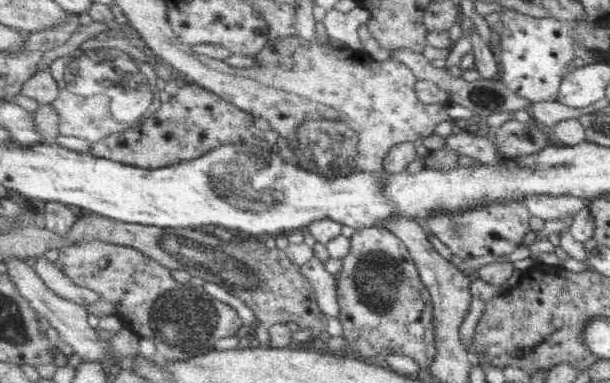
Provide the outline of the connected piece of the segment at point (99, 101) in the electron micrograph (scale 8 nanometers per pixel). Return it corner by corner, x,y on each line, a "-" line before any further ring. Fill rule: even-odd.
67,55
62,58
58,58
51,70
54,78
58,81
58,88
60,88
59,99
53,104
61,112
61,134
66,136
76,136
78,138
86,139
90,143
104,140
107,136
114,133
126,132
135,125
131,123
119,122
112,115
110,110
110,98
106,94
98,94
94,98
84,98
84,96
74,94
74,92
68,89
64,80
66,76
66,68
68,64
74,60
75,55

